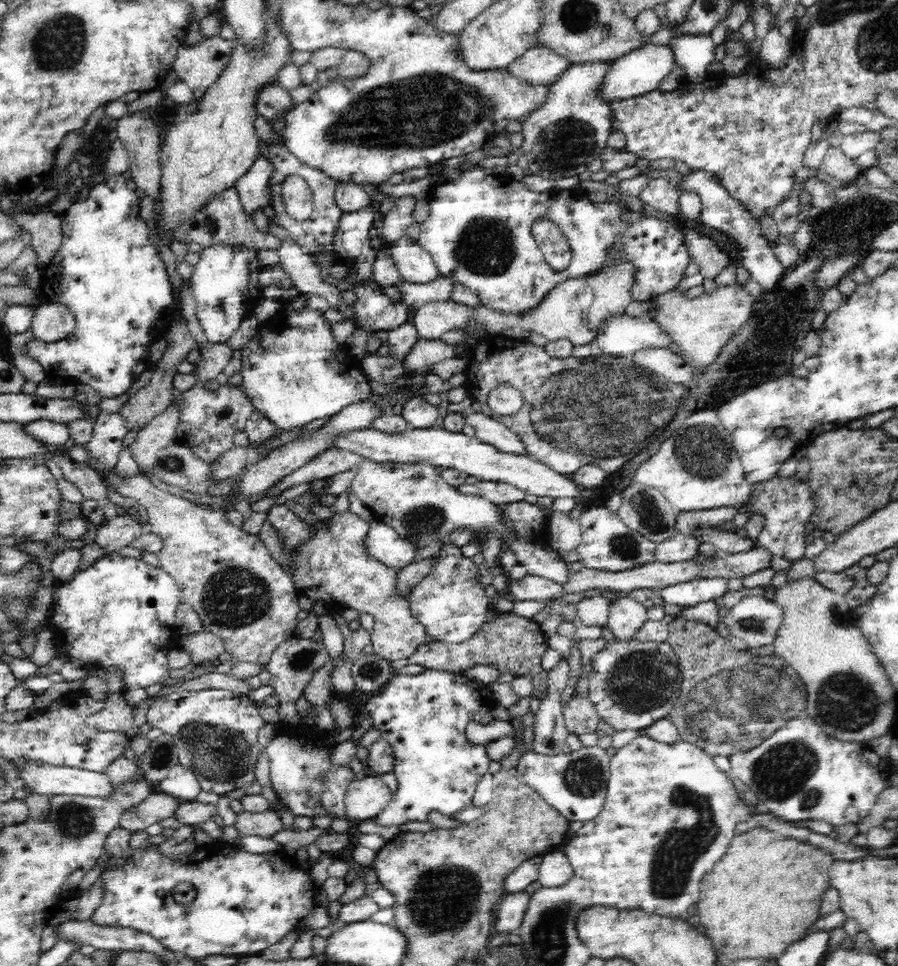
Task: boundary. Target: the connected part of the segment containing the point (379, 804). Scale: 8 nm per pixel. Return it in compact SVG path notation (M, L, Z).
M366 773L366 777L350 782L345 795L345 809L348 819L365 821L374 819L388 806L393 795L390 788L378 775Z

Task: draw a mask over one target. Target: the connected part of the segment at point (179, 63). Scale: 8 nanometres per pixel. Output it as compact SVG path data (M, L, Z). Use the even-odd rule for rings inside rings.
M220 36L205 38L202 42L198 42L192 46L182 44L180 50L176 52L173 65L171 66L172 77L186 83L193 92L194 100L200 101L204 98L204 94L206 94L208 88L218 80L218 76L222 74L222 70L226 68L234 46L235 40L225 40Z

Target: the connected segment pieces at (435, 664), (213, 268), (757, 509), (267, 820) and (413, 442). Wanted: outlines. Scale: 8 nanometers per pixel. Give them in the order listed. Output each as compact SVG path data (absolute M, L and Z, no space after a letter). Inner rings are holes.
M504 612L498 620L484 623L480 632L477 632L461 644L433 641L418 646L416 652L408 657L413 664L425 666L426 669L440 670L450 673L462 674L476 665L496 665L499 670L512 670L512 675L532 676L534 678L534 696L541 701L546 698L548 688L548 672L540 666L544 650L549 648L548 638L542 632L541 625L526 617L512 616L512 612Z
M219 243L204 249L194 264L190 284L193 287L196 315L208 342L225 343L262 297L259 252L258 248L230 247Z
M776 475L759 483L754 483L749 492L749 500L752 500L752 515L761 514L764 517L764 524L758 538L756 546L768 549L768 552L776 556L787 558L789 561L802 560L808 535L804 526L809 522L810 516L816 510L814 493L807 484L807 479L798 480L795 475L789 478L781 478Z
M270 809L264 812L243 810L237 814L233 826L238 830L239 835L271 838L276 832L283 829L283 820L280 815L270 811Z
M432 426L425 429L410 428L402 434L388 434L370 428L362 428L362 430L350 430L344 432L342 436L338 436L334 440L334 448L355 452L364 459L370 459L377 463L395 462L395 463L426 463L439 468L455 468L456 470L465 472L470 476L476 476L479 481L496 481L510 484L527 494L534 494L540 499L554 500L556 498L574 498L580 504L584 498L584 492L580 495L580 487L572 481L570 476L558 474L549 466L542 464L540 461L529 456L518 456L516 454L499 452L494 446L483 444L476 436L470 437L463 432L448 432L438 426Z

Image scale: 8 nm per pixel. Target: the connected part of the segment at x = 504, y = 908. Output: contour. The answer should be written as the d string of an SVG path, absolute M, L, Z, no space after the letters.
M526 891L505 894L495 907L494 933L518 932L530 900Z

